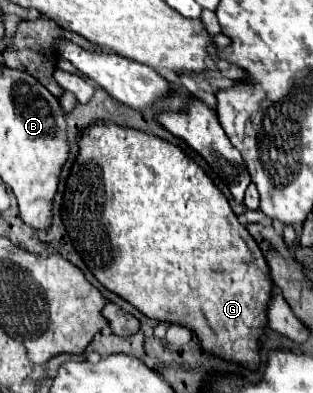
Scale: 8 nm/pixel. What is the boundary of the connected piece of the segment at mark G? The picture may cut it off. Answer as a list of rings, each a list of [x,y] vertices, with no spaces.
[[[96,123],[96,125],[88,127],[86,131],[82,131],[78,145],[80,145],[80,155],[78,155],[78,159],[68,175],[68,181],[66,181],[62,219],[66,223],[66,231],[76,247],[76,251],[80,253],[80,257],[88,265],[88,269],[94,273],[94,277],[108,291],[126,299],[130,305],[134,305],[146,317],[166,321],[166,323],[178,323],[186,329],[190,329],[200,339],[200,345],[204,351],[208,351],[224,361],[234,361],[242,367],[258,369],[258,365],[260,365],[260,355],[258,355],[260,337],[264,335],[264,329],[268,323],[266,311],[268,311],[268,301],[272,299],[274,283],[270,279],[268,263],[266,263],[262,251],[258,253],[258,245],[246,229],[244,229],[244,237],[242,237],[242,225],[240,225],[238,217],[234,215],[234,211],[230,209],[226,197],[220,193],[220,189],[210,181],[210,177],[182,149],[178,149],[176,145],[172,145],[156,135],[148,135],[148,133],[134,131],[134,129],[124,129],[114,123]]]

